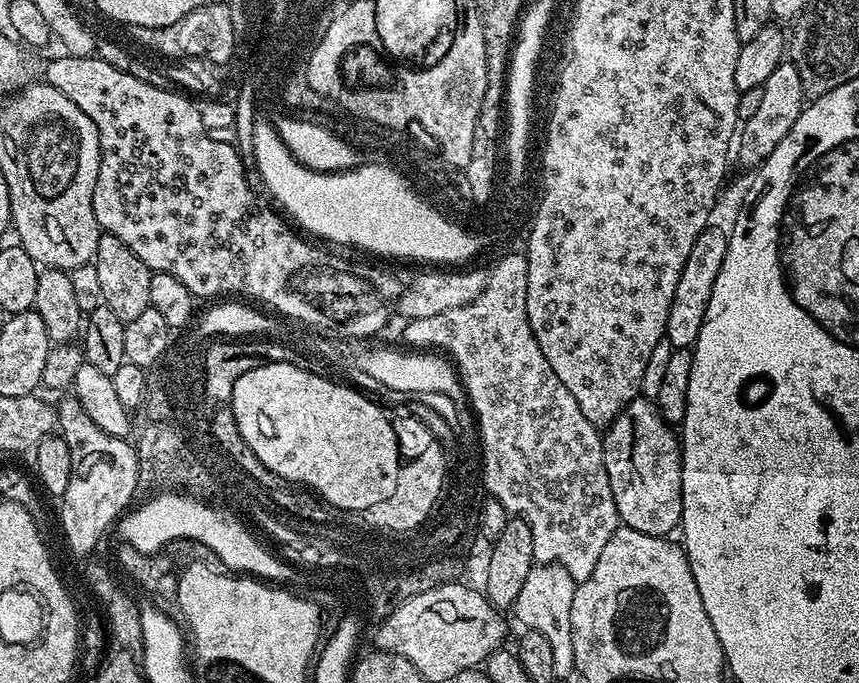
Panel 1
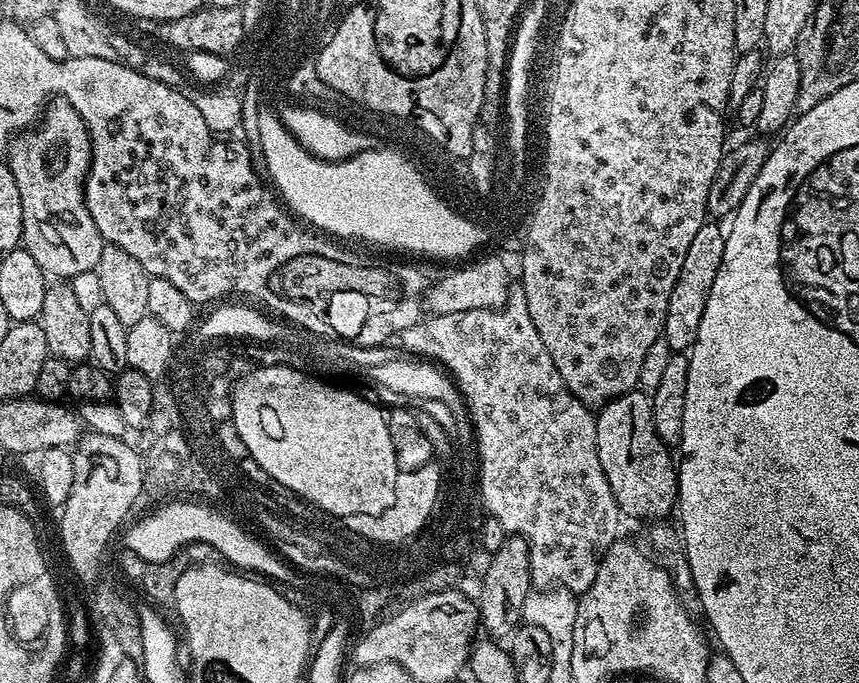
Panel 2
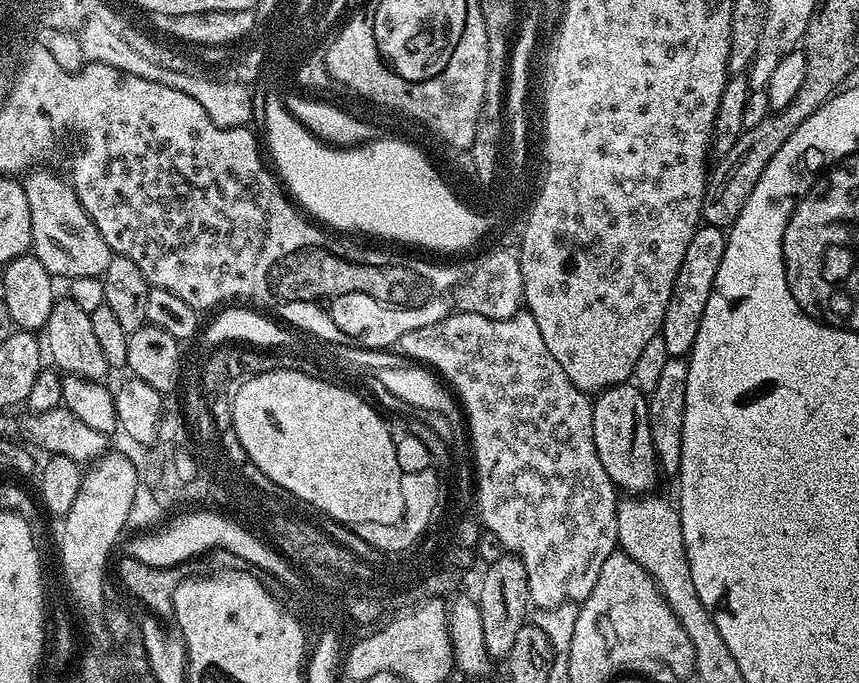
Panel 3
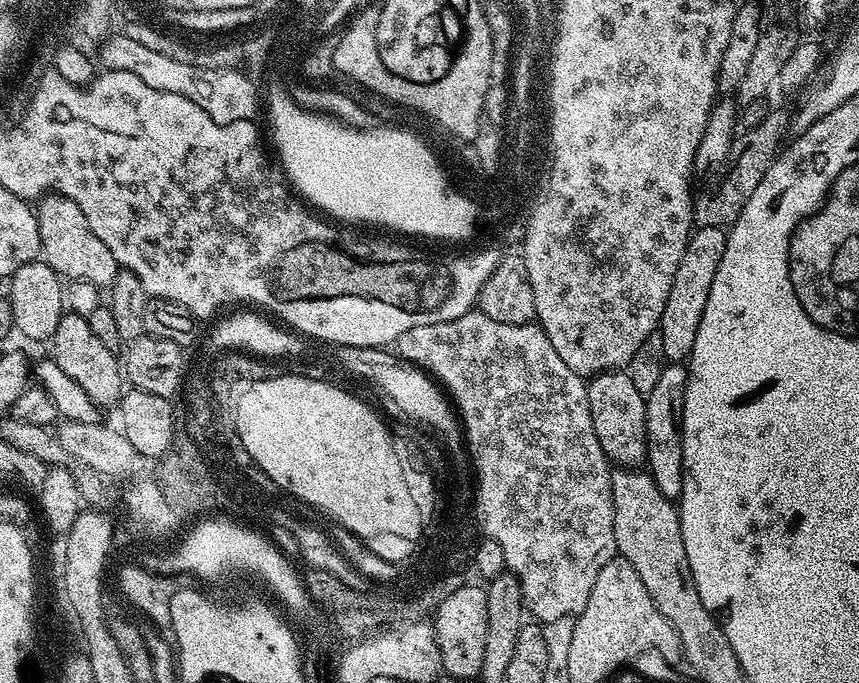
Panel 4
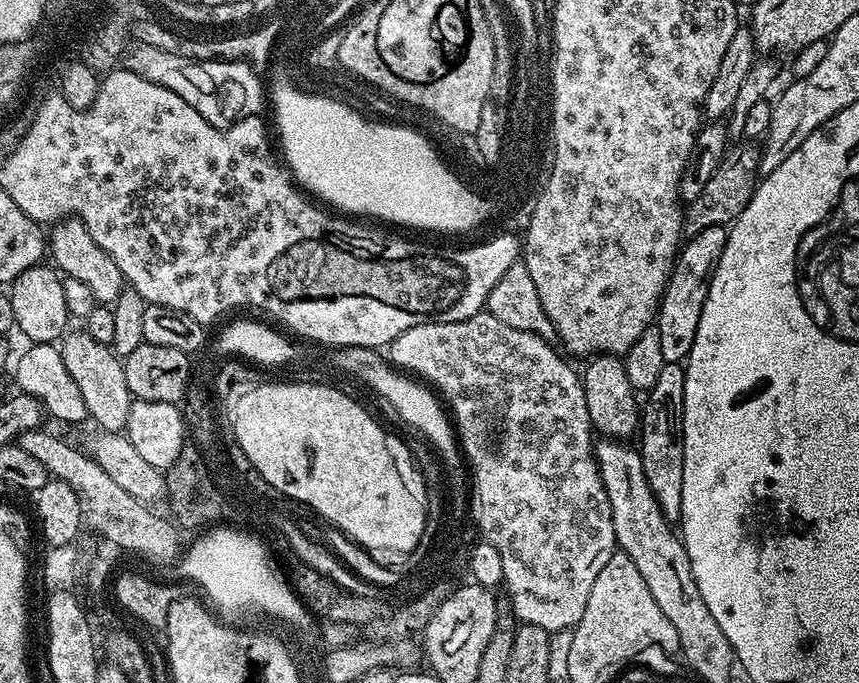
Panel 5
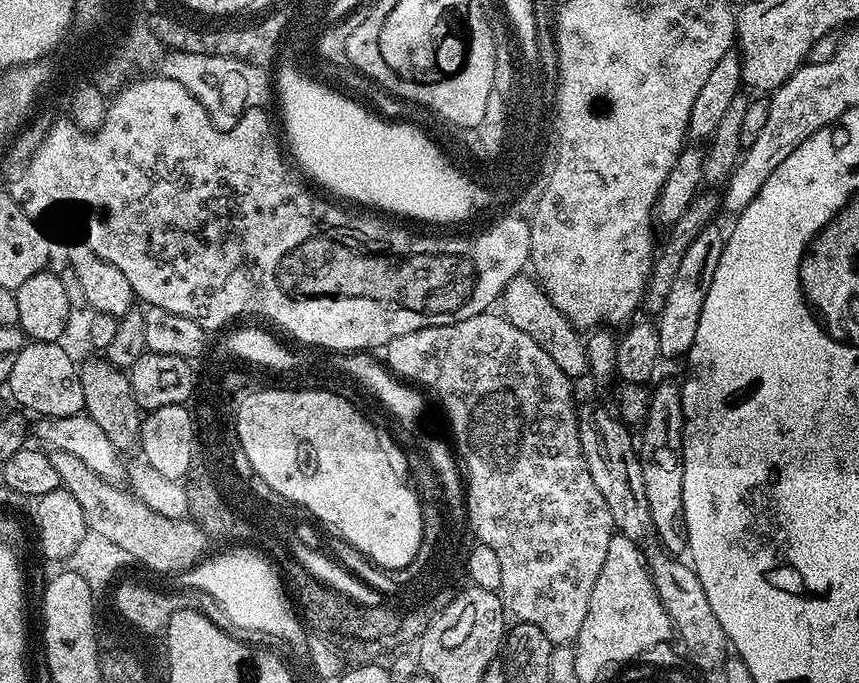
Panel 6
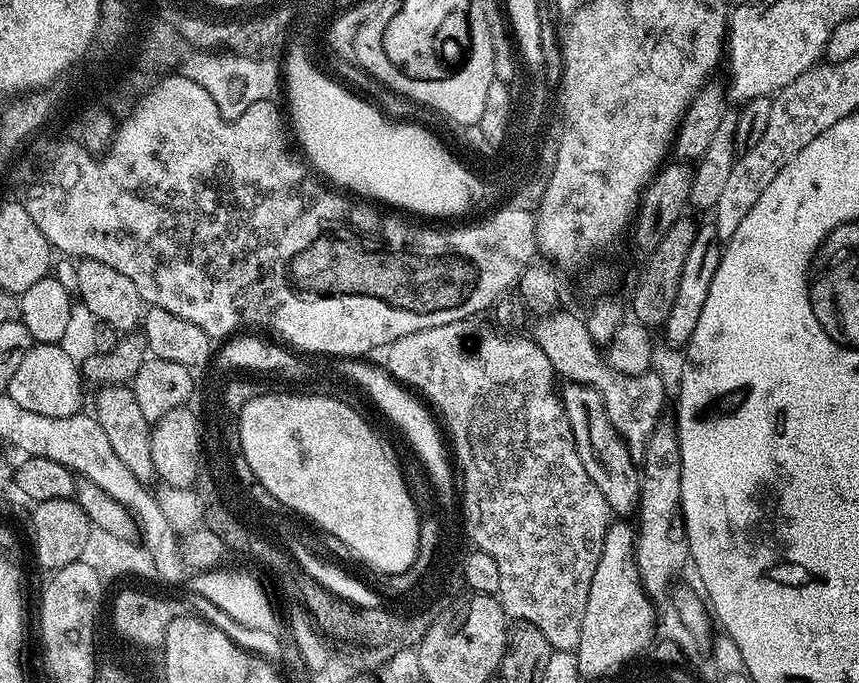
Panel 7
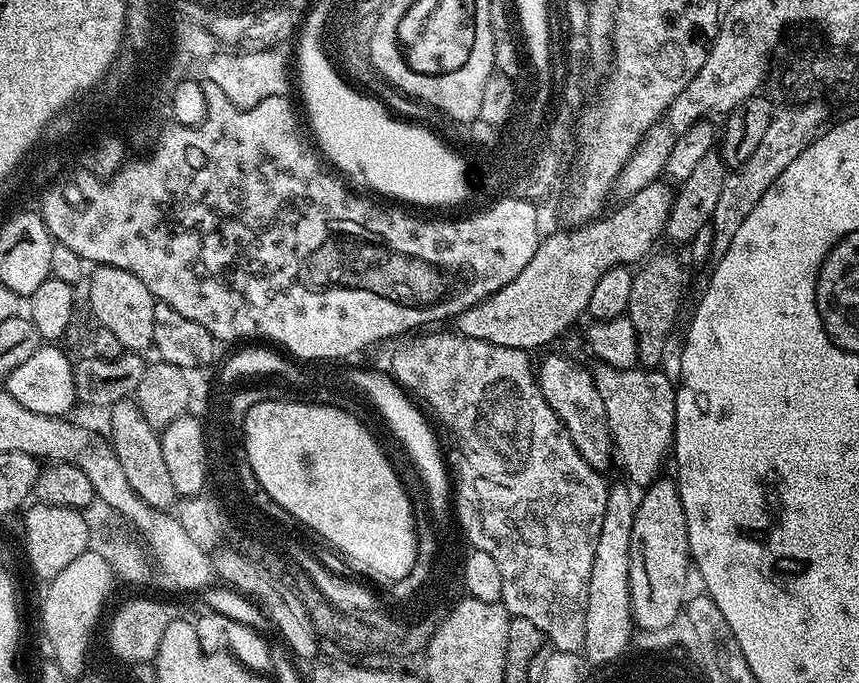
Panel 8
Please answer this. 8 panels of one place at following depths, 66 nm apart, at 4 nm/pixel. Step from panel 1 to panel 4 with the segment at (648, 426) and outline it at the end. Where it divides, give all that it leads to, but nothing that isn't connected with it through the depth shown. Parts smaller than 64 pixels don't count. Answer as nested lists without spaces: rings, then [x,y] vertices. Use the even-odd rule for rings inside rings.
[[[627,371],[600,372],[587,381],[588,397],[590,398],[590,418],[594,418],[594,434],[598,434],[598,442],[604,455],[613,465],[622,468],[639,469],[646,461],[646,406],[645,393],[630,382]]]

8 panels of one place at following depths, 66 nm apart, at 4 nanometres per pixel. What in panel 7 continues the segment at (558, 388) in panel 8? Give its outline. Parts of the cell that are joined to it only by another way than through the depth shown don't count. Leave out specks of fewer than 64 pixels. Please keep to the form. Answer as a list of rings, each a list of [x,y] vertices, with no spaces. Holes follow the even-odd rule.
[[[565,383],[559,389],[560,400],[566,410],[566,418],[570,422],[570,430],[574,434],[574,446],[578,450],[578,458],[582,458],[582,467],[590,474],[590,482],[602,490],[613,513],[620,518],[628,518],[640,506],[641,469],[632,461],[633,451],[628,443],[614,430],[614,422],[610,422],[610,414],[606,414],[606,406],[602,406],[602,394],[589,384]]]

